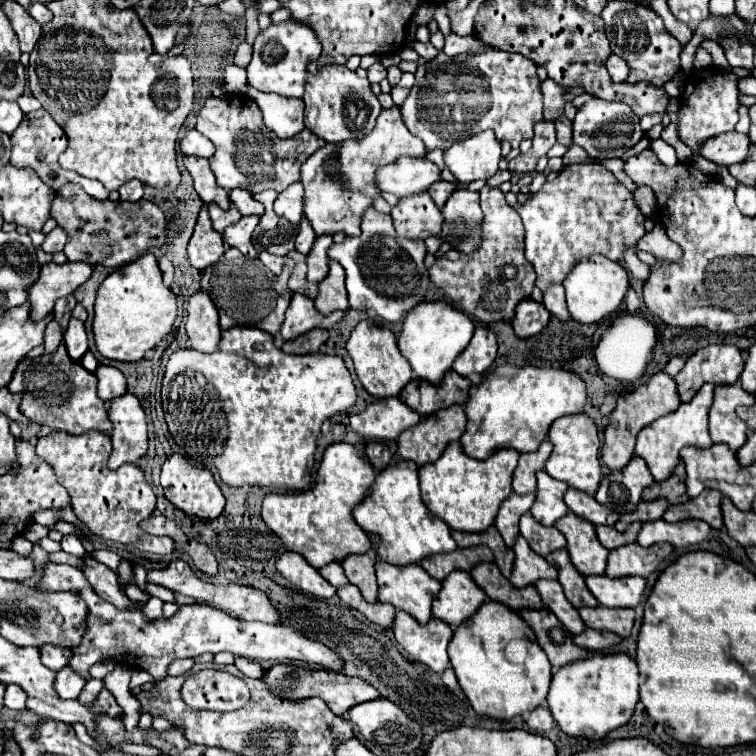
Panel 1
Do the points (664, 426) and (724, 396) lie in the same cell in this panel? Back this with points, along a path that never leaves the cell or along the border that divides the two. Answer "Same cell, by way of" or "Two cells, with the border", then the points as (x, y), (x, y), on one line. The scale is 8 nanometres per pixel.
Two cells, with the border (714, 444), (708, 430), (708, 414), (709, 409), (713, 404), (714, 390), (716, 386)

